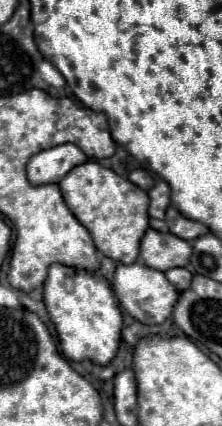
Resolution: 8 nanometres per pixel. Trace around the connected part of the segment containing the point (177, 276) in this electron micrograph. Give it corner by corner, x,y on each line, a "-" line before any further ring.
174,267
174,269
168,269
166,273
164,273
166,277
168,277
168,281
176,287
176,291
184,291
184,289
188,289
188,285
190,285
190,281
192,281
192,273
188,271
188,269
184,269
184,267

